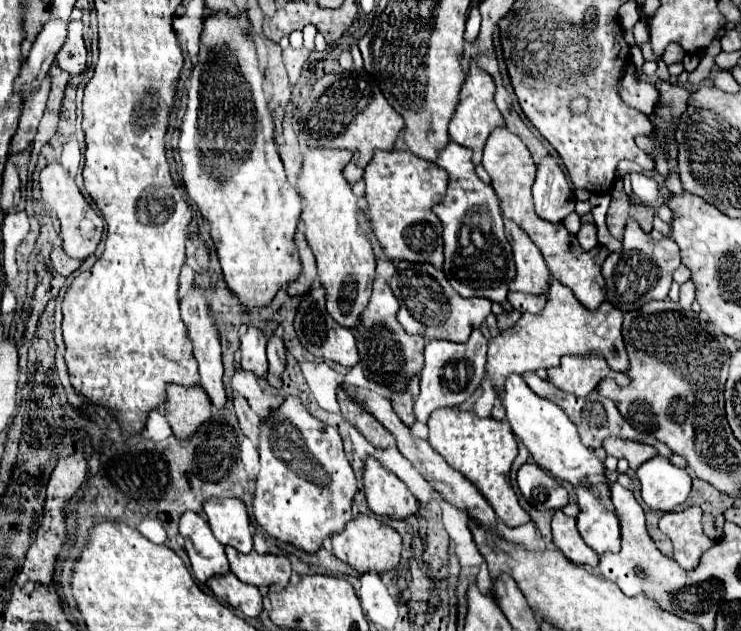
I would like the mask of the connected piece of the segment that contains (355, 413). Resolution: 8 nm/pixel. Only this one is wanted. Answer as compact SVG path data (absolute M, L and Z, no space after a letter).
M338 391L338 403L344 419L348 419L374 447L388 449L396 445L396 439L392 439L392 435L388 435L388 431L384 431L384 427L380 427L380 423L372 419L372 415L368 415L366 411L360 411L356 403L348 403L348 399L344 399L344 391Z

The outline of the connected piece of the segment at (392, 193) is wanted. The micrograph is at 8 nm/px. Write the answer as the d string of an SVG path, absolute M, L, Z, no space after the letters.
M376 151L364 171L366 181L366 209L364 215L370 219L372 231L392 261L414 261L432 263L442 267L444 241L442 223L432 213L432 207L444 199L448 189L448 173L432 161L424 161L410 151Z

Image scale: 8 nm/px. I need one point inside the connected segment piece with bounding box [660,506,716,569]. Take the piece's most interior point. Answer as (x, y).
(684, 528)

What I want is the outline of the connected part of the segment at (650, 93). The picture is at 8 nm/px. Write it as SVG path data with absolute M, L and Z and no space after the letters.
M630 65L626 69L626 73L620 77L620 95L622 95L624 103L638 109L646 117L654 115L656 103L660 99L660 93L652 83L634 79L634 65Z

